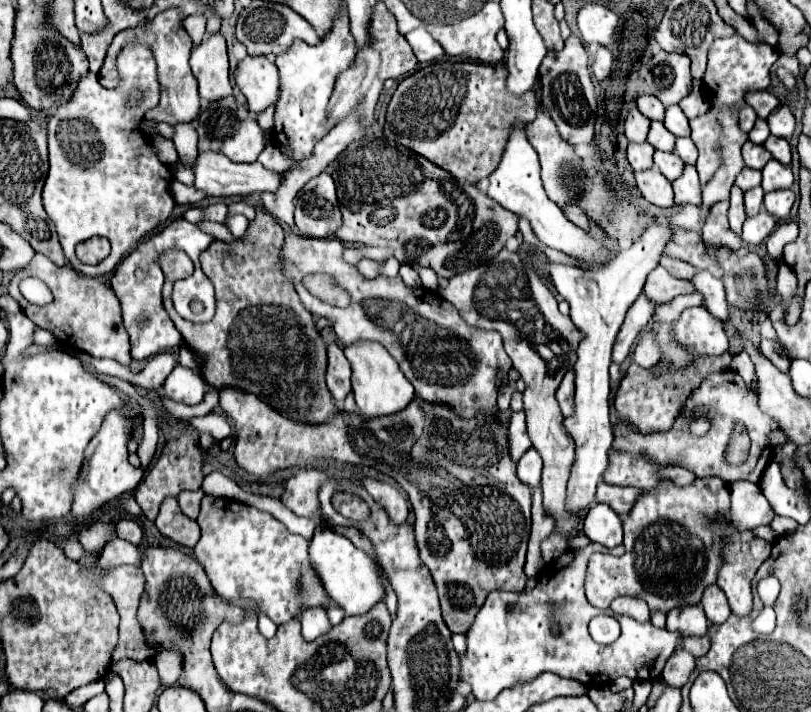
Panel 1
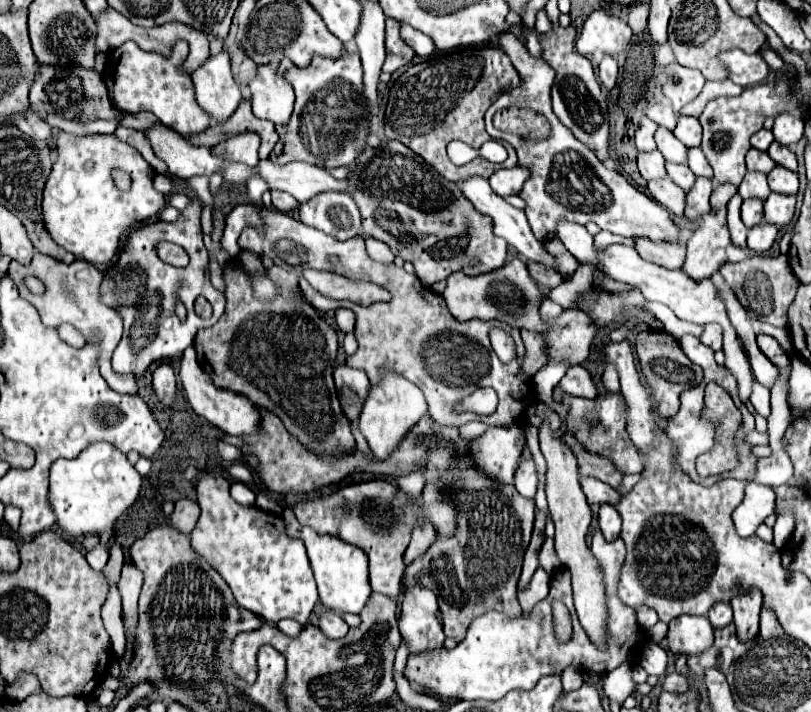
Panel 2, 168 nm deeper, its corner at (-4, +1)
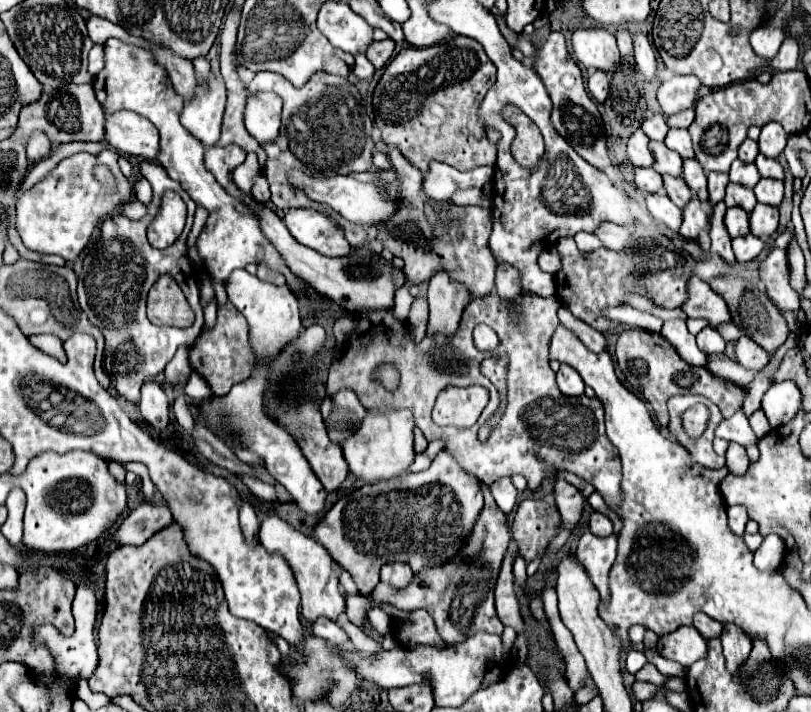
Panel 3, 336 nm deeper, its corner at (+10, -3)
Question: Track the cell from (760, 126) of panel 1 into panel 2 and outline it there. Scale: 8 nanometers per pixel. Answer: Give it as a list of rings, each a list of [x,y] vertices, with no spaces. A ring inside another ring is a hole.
[[[761,129],[757,131],[753,137],[751,137],[751,147],[759,149],[759,151],[767,151],[767,147],[773,143],[773,133],[767,131],[767,129]]]

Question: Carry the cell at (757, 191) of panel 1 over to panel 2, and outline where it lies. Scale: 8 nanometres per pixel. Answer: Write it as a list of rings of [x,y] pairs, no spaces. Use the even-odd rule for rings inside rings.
[[[745,199],[741,205],[741,221],[745,227],[755,227],[763,221],[763,201],[761,199]]]

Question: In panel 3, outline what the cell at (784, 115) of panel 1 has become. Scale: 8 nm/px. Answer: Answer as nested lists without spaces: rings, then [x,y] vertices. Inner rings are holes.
[[[767,123],[759,135],[759,151],[765,157],[779,157],[787,145],[787,137],[781,123]]]

